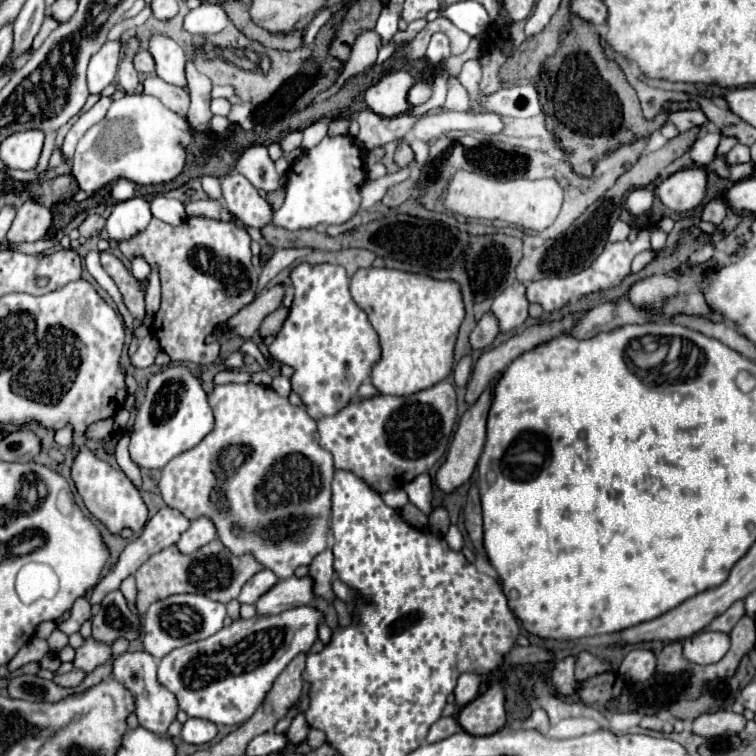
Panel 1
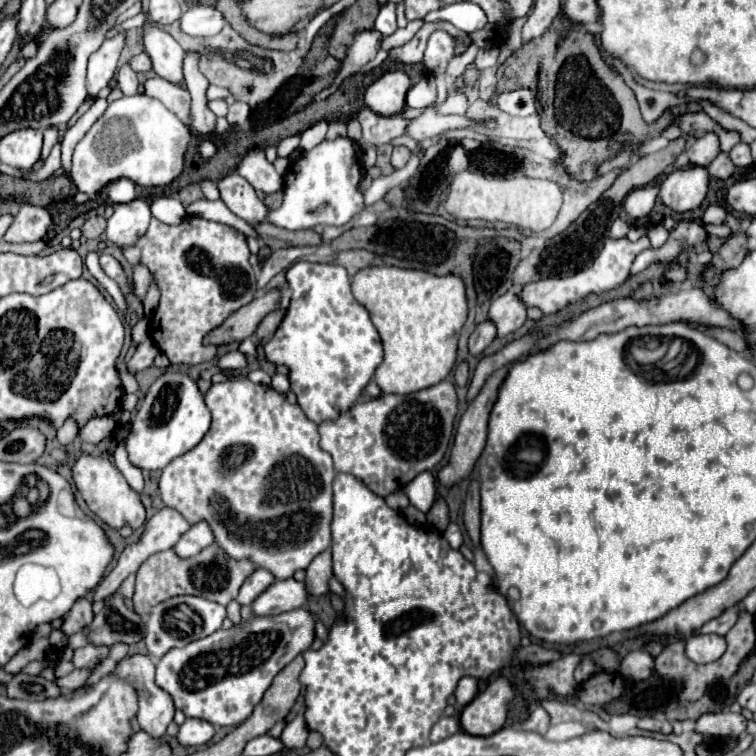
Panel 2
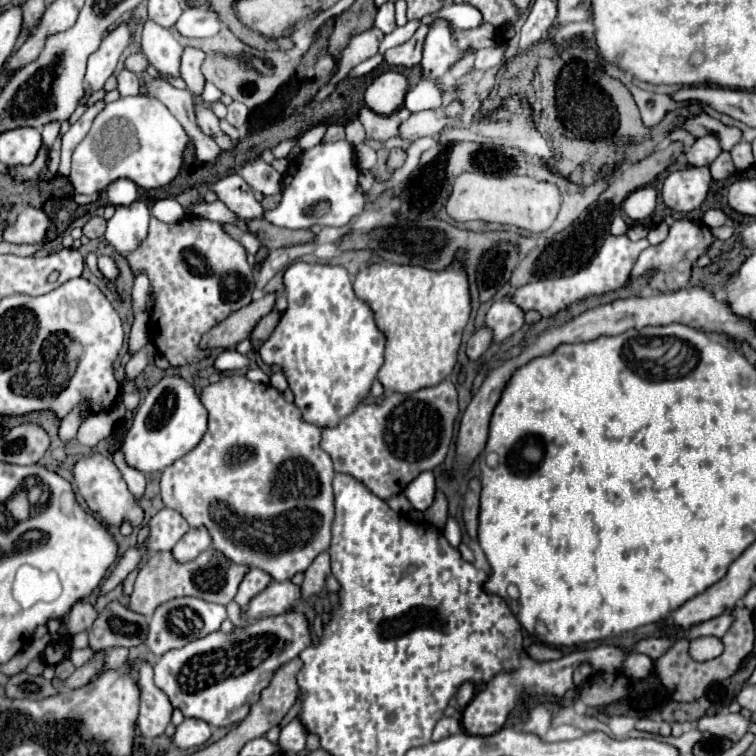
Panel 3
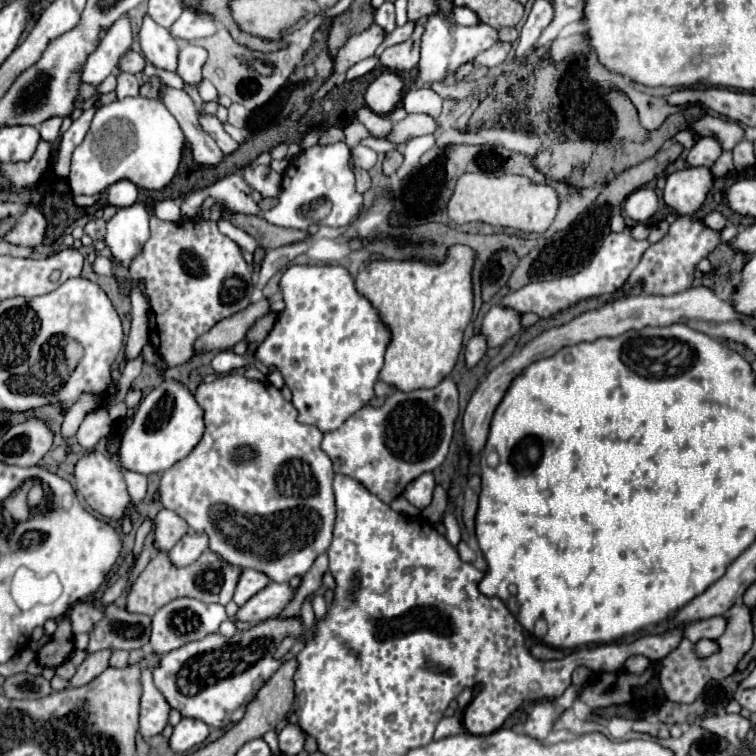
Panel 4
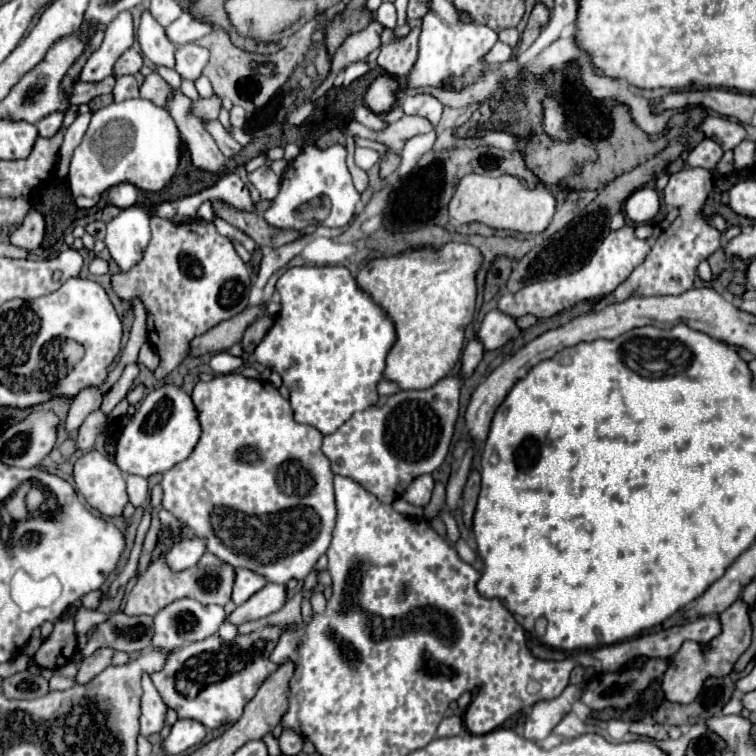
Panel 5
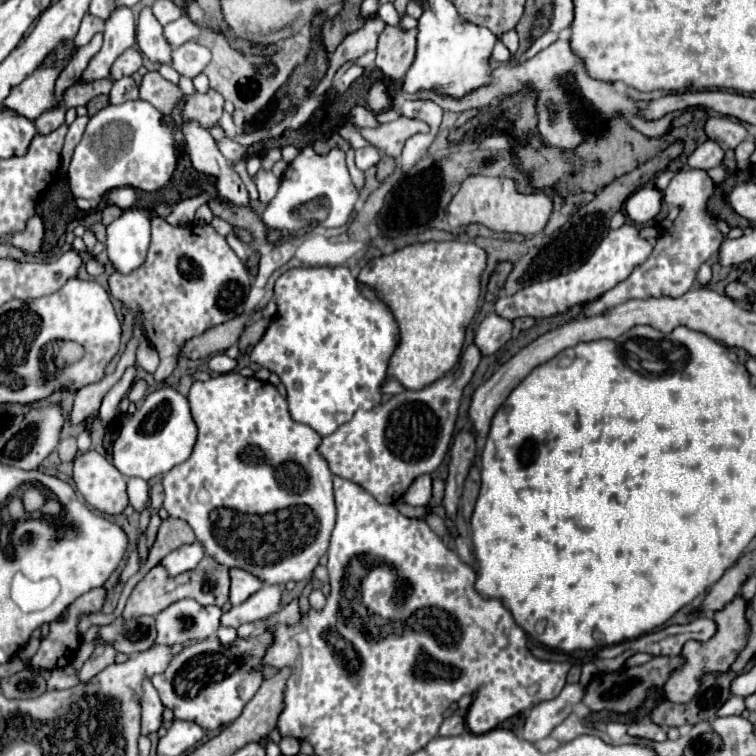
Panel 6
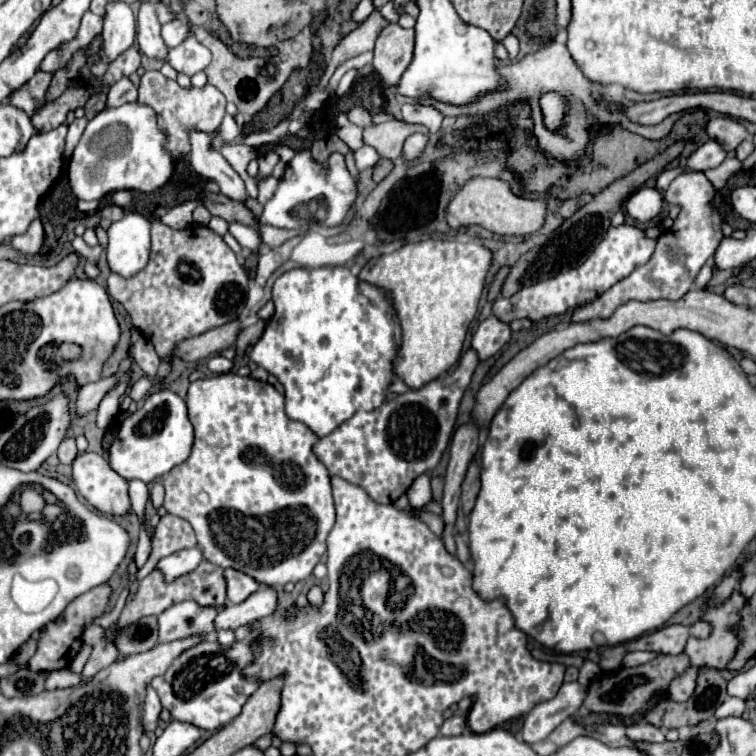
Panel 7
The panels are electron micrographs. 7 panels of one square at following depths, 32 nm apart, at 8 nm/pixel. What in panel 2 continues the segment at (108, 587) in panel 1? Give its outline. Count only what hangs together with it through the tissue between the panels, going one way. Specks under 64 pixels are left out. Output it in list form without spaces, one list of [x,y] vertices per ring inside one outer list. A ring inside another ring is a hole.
[[[162,508],[158,514],[154,514],[154,516],[146,522],[144,534],[140,536],[140,540],[138,540],[136,544],[130,544],[130,546],[122,552],[122,556],[120,556],[118,564],[114,566],[114,570],[98,584],[98,588],[96,588],[96,592],[94,592],[94,600],[102,600],[102,598],[114,594],[114,592],[120,588],[122,580],[124,580],[128,574],[136,572],[138,566],[140,566],[148,556],[152,556],[152,554],[156,554],[156,552],[162,552],[162,550],[168,550],[168,548],[174,548],[174,544],[180,540],[180,536],[182,536],[188,528],[190,528],[188,520],[184,520],[184,516],[180,516],[180,512],[176,512],[176,510],[172,510],[172,508]]]

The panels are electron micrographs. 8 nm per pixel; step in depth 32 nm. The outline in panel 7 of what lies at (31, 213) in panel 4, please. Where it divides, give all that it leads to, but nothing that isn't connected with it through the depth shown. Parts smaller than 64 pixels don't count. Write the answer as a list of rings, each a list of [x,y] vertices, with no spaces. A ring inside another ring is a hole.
[[[34,220],[28,228],[28,232],[24,236],[14,236],[12,238],[12,248],[26,254],[26,256],[36,256],[42,248],[42,242],[44,242],[44,230],[42,230],[42,224],[40,220]]]

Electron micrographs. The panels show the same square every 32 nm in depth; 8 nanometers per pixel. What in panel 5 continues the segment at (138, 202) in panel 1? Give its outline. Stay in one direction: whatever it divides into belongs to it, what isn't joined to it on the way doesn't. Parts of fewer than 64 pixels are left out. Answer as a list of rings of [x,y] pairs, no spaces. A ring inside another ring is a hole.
[[[130,206],[108,222],[106,248],[122,272],[136,266],[150,242],[150,216],[142,206]]]

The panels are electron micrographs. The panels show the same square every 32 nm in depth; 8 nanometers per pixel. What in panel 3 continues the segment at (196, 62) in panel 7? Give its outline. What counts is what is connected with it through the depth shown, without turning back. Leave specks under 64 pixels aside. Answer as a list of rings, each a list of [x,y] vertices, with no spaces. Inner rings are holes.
[[[184,48],[182,60],[180,60],[180,76],[186,82],[188,90],[196,94],[196,98],[200,98],[204,88],[204,76],[196,66],[196,54],[204,54],[204,52],[200,48]]]

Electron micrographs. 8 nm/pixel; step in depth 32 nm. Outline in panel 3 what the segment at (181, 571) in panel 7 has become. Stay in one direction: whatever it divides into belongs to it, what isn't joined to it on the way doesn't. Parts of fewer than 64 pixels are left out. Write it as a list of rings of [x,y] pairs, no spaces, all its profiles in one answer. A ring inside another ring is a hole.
[[[192,528],[172,548],[172,556],[174,556],[176,562],[186,564],[186,562],[194,560],[206,548],[210,548],[210,536],[208,536],[208,532],[204,532],[204,528]]]

